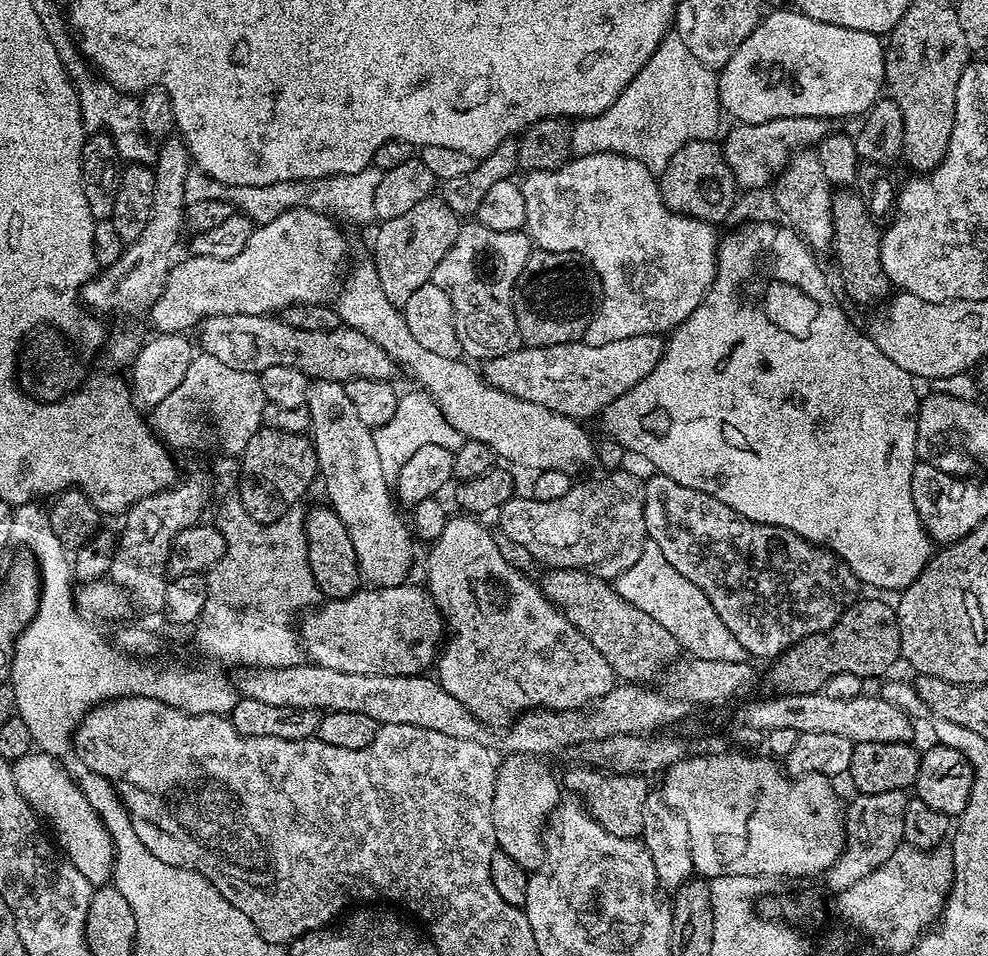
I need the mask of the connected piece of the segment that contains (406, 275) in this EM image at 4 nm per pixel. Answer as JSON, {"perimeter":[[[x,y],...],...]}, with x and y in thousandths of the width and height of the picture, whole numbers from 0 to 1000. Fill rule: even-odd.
{"perimeter":[[[438,203],[427,207],[412,224],[404,228],[395,228],[384,235],[381,252],[377,255],[376,275],[387,295],[391,312],[402,320],[407,320],[423,303],[423,299],[434,296],[439,287],[439,278],[451,270],[451,262],[460,257],[468,237],[467,227],[451,215],[448,204]]]}

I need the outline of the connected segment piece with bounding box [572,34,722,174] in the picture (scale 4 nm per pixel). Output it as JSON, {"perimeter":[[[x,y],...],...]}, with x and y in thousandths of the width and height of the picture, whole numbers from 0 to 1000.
{"perimeter":[[[677,36],[672,39],[666,52],[662,52],[658,65],[654,65],[654,69],[646,73],[642,86],[638,86],[638,90],[634,90],[634,94],[626,98],[621,111],[609,115],[609,119],[593,121],[579,130],[579,161],[580,164],[614,159],[630,161],[650,169],[650,174],[667,182],[678,169],[678,165],[682,165],[682,161],[686,161],[686,157],[694,153],[694,149],[722,145],[729,134],[729,121],[731,122],[731,114],[726,76],[711,69],[711,65],[706,65],[706,61],[698,56],[690,40]]]}

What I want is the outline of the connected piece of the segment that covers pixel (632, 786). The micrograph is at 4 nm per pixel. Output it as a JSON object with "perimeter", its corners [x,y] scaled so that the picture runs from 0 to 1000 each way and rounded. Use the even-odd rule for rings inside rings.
{"perimeter":[[[582,801],[569,812],[572,825],[580,824],[584,828],[595,850],[613,868],[613,872],[621,872],[621,877],[643,879],[652,873],[652,857],[654,856],[654,839],[658,825],[651,811],[630,812],[616,810],[598,801]]]}

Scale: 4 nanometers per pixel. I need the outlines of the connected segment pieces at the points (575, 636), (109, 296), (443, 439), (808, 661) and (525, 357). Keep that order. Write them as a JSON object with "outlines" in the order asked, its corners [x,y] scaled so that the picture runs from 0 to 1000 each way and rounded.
{"outlines":[[[[473,538],[459,539],[451,546],[450,554],[446,561],[436,570],[437,578],[433,582],[433,611],[432,618],[436,619],[437,628],[445,635],[445,642],[449,645],[452,656],[455,658],[455,665],[459,669],[452,671],[451,677],[443,686],[443,710],[445,717],[451,722],[451,726],[464,730],[480,751],[484,751],[490,757],[495,759],[513,759],[522,752],[523,749],[529,749],[532,745],[537,745],[540,741],[556,741],[557,743],[581,743],[582,741],[593,741],[597,736],[603,735],[614,727],[615,723],[624,714],[626,708],[620,703],[617,692],[605,684],[603,677],[576,651],[567,637],[555,629],[551,619],[541,606],[533,607],[516,587],[510,583],[508,574],[502,570],[502,565],[489,552],[485,543],[479,542]]],[[[171,144],[161,155],[162,160],[156,171],[156,215],[152,218],[152,232],[148,241],[144,241],[144,249],[127,258],[119,274],[104,281],[85,298],[83,314],[94,327],[114,326],[117,331],[134,331],[137,326],[153,327],[170,293],[170,286],[176,279],[174,267],[182,255],[182,242],[188,238],[188,214],[191,212],[188,186],[195,169],[185,145]]],[[[428,408],[409,410],[403,421],[403,429],[399,429],[399,437],[391,441],[391,446],[380,449],[380,458],[384,482],[387,483],[388,495],[392,503],[400,503],[401,498],[411,487],[412,481],[427,467],[451,467],[459,471],[467,469],[471,462],[470,455],[447,433],[447,429],[437,418],[436,414]]],[[[867,627],[866,631],[855,638],[835,661],[817,665],[802,678],[797,678],[790,686],[780,691],[781,700],[777,703],[777,715],[785,726],[820,726],[833,722],[836,713],[844,709],[844,705],[868,705],[876,713],[882,712],[882,707],[898,708],[899,702],[907,689],[911,688],[911,656],[907,645],[906,635],[895,628]]],[[[646,349],[626,358],[613,358],[613,362],[597,362],[590,358],[552,364],[527,362],[508,374],[489,378],[488,392],[496,404],[520,412],[520,416],[553,425],[553,429],[591,441],[594,435],[606,436],[617,421],[653,397],[658,387],[666,383],[673,359],[671,350]]]]}

